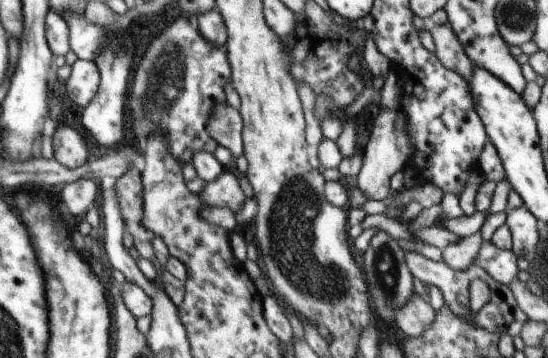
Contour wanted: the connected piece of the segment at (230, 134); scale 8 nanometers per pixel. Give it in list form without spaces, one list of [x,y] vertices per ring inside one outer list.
[[[218,103],[211,112],[206,130],[217,143],[228,147],[232,153],[228,172],[237,169],[236,159],[244,154],[243,118],[239,111],[226,103]]]

